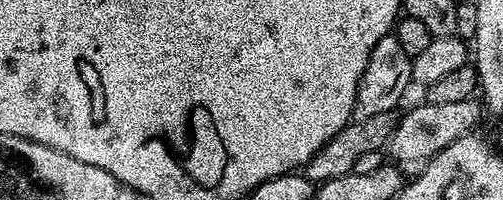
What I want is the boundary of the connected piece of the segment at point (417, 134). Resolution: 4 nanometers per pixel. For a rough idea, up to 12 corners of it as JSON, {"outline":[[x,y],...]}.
{"outline":[[476,98],[421,102],[386,145],[396,162],[427,162],[480,120]]}

